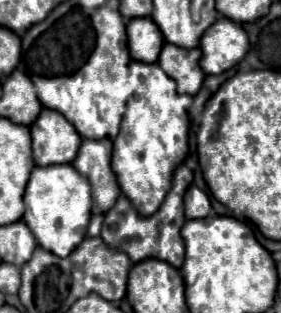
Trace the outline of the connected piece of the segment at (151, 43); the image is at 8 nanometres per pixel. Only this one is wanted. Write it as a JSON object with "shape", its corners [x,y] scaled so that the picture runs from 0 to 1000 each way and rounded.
{"shape":[[[488,58],[466,64],[452,83],[452,134],[459,173],[473,192],[544,204],[587,141],[573,96],[544,77],[537,58]]]}

